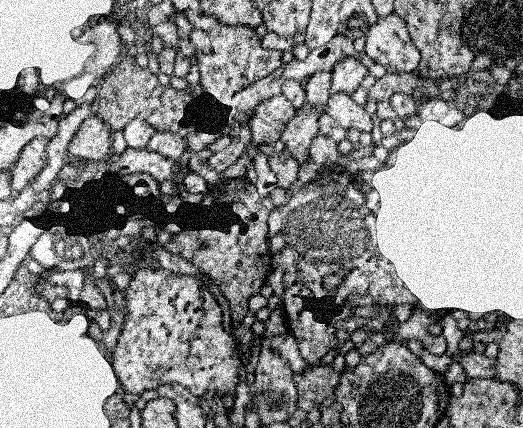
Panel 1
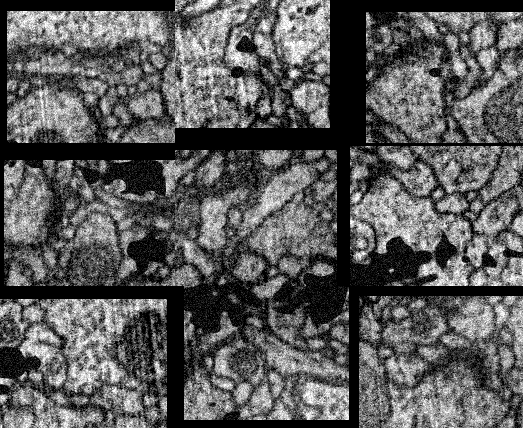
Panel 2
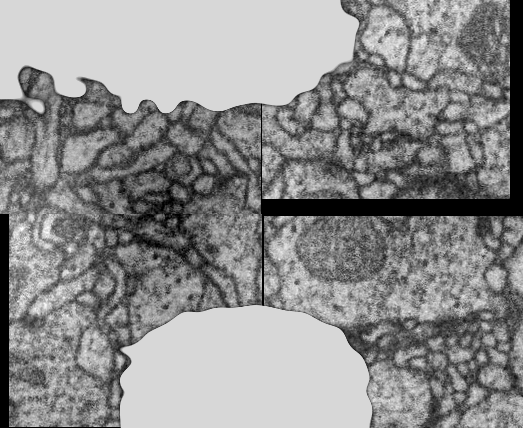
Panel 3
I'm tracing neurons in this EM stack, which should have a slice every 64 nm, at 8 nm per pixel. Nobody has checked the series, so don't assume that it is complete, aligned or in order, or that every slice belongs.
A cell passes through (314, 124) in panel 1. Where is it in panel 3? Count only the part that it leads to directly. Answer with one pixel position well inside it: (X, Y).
(271, 161)

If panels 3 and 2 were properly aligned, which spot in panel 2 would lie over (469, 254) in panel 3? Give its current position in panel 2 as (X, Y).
(477, 405)

